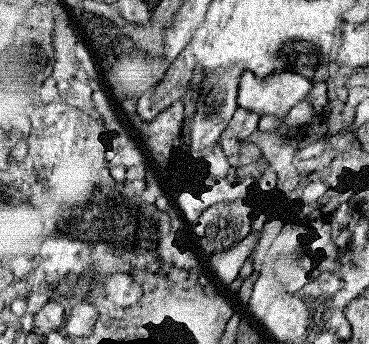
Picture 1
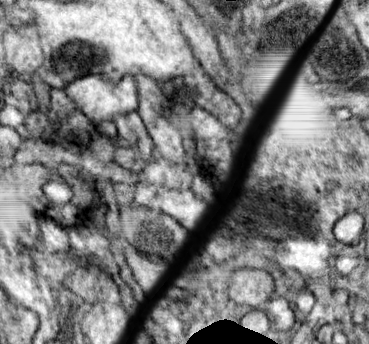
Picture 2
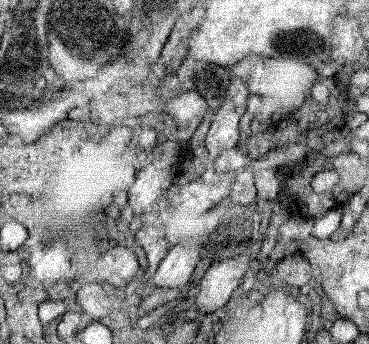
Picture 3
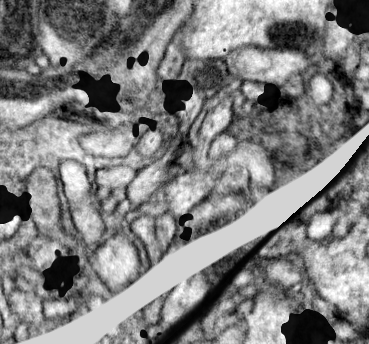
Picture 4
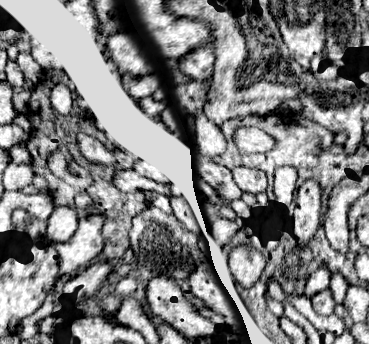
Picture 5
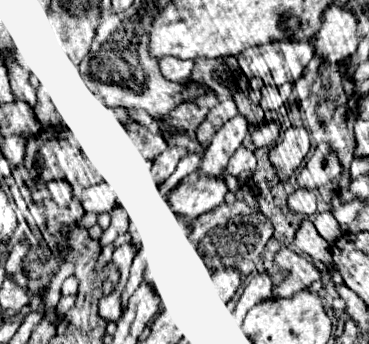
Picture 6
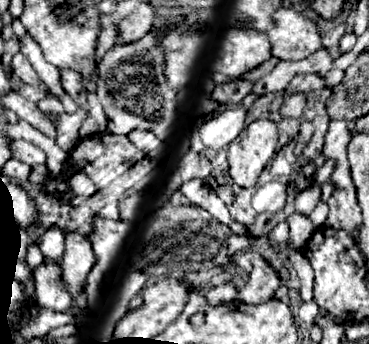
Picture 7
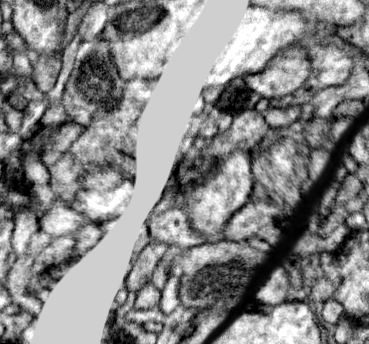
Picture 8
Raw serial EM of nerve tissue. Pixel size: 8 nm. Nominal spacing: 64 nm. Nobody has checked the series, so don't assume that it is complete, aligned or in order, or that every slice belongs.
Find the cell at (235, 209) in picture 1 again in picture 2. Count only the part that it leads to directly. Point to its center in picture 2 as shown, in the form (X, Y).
(163, 241)

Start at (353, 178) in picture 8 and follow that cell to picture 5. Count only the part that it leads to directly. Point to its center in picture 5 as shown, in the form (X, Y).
(20, 156)

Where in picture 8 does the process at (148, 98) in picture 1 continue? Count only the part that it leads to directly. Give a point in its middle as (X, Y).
(234, 96)

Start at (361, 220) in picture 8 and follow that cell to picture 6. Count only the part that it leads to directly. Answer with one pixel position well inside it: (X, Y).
(346, 214)

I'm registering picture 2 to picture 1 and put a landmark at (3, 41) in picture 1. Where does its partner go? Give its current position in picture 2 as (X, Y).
(366, 41)

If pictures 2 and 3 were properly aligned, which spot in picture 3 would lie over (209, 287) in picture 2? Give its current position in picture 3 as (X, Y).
(141, 301)

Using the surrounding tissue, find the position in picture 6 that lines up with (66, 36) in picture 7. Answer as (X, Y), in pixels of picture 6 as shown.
(67, 20)

